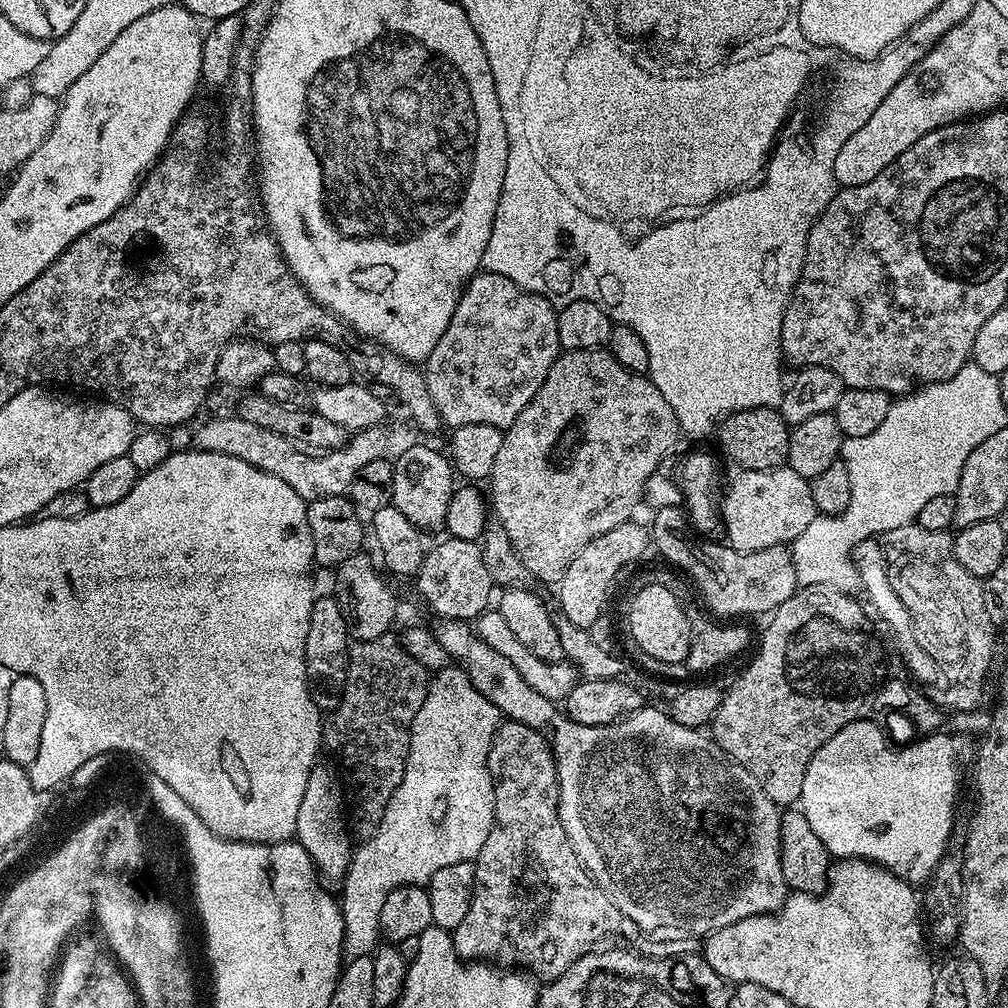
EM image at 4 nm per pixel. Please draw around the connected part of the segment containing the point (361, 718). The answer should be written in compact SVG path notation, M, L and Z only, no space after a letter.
M389 634L373 640L357 640L349 647L344 693L338 706L331 709L329 716L332 717L329 720L327 717L322 724L323 747L327 751L329 748L336 755L337 762L344 767L344 772L352 783L346 788L346 796L350 801L350 828L355 839L360 842L370 839L376 833L394 790L398 790L402 782L410 750L412 723L418 710L422 710L422 702L426 702L428 693L430 673L418 662L414 662L414 658L410 658L403 643L397 637L395 640L394 636Z

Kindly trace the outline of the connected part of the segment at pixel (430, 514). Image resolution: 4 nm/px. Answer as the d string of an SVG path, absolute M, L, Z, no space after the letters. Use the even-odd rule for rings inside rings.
M412 444L397 460L391 461L392 466L392 503L414 526L421 530L427 528L444 528L446 510L450 506L450 498L454 491L452 461L436 448L427 448L424 444Z

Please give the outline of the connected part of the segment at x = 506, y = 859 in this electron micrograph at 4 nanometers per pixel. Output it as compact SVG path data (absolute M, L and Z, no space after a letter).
M505 719L500 727L492 735L492 745L488 755L488 769L494 786L494 822L490 826L490 838L486 838L486 846L476 855L474 870L474 894L470 898L470 911L466 918L462 918L461 924L451 929L454 950L468 962L484 961L495 962L499 967L508 970L527 970L541 985L553 984L556 979L585 952L595 949L596 944L603 936L612 932L612 916L614 909L612 901L604 895L601 888L596 887L592 875L584 869L584 863L578 858L570 838L560 821L558 814L558 776L556 774L556 759L552 753L552 746L547 736L543 736L538 730L526 726L522 722L514 722Z

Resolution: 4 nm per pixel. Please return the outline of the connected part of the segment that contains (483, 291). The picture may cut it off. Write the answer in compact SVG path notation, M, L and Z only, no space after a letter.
M487 270L477 272L464 287L446 334L442 334L438 346L422 364L426 390L430 390L441 421L449 429L481 424L506 430L511 426L538 394L546 374L550 374L550 366L560 357L556 314L557 309L546 297L527 292L508 276Z

